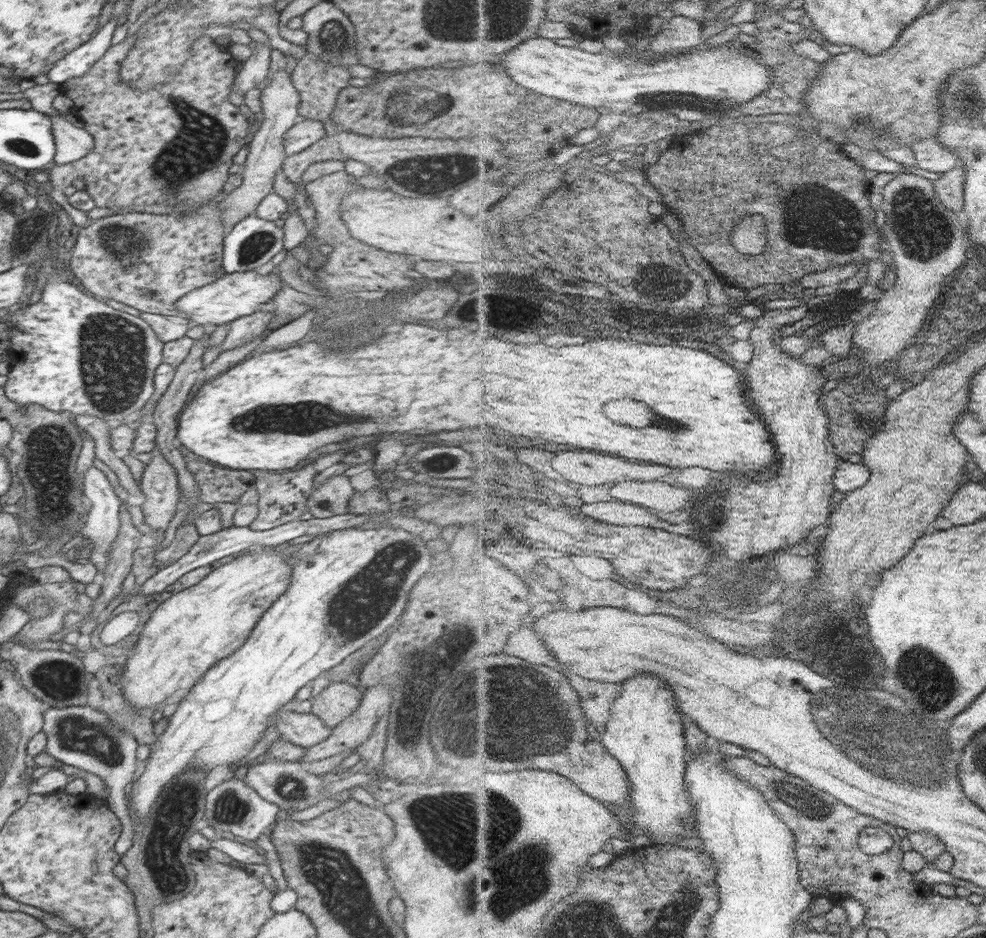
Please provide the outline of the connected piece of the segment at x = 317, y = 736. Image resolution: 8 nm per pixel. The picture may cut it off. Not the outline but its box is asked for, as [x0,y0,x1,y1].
[270,711,332,746]

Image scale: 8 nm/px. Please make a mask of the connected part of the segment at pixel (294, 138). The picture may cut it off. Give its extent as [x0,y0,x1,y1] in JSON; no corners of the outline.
[283,118,325,156]

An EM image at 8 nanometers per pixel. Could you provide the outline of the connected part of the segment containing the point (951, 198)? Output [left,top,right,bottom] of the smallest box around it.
[934,161,964,212]

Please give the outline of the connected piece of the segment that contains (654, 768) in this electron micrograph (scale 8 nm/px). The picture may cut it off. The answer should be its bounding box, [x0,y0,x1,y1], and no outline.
[603,674,697,843]

